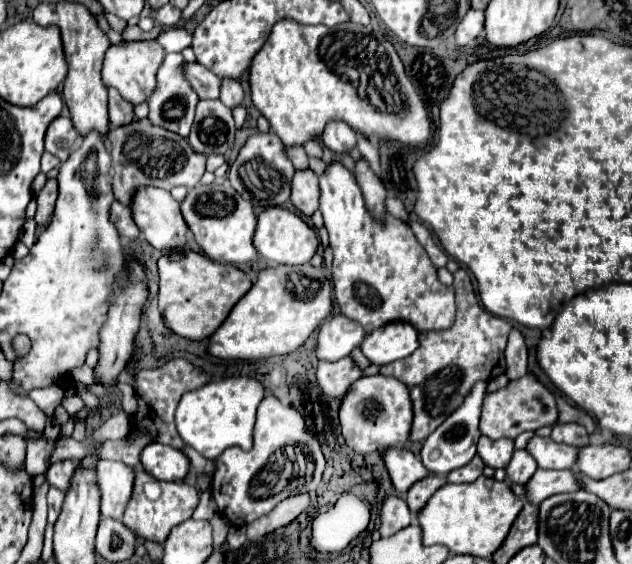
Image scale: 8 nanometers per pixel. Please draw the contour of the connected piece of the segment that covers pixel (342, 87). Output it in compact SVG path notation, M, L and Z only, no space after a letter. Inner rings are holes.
M280 20L268 34L268 40L252 58L248 68L248 82L252 90L252 102L270 122L272 132L280 136L284 144L304 144L314 136L322 134L324 124L332 118L348 122L354 130L360 130L366 136L376 134L384 140L396 140L404 146L418 146L430 136L430 120L428 112L418 98L412 82L404 74L404 66L394 50L394 46L386 40L386 36L374 28L360 26L354 22L338 24L334 28L328 26L304 26L296 20ZM354 84L374 84L380 98L360 96Z

